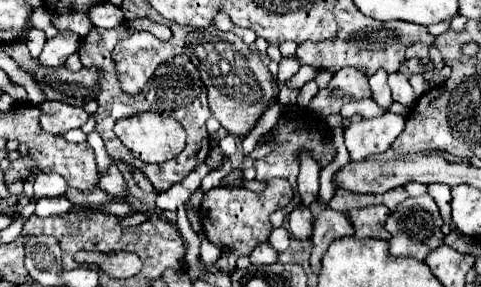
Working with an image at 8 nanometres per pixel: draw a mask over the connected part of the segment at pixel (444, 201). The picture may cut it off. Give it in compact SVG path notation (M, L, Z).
M430 184L428 194L436 201L442 219L451 229L457 229L451 219L451 187L446 184Z

